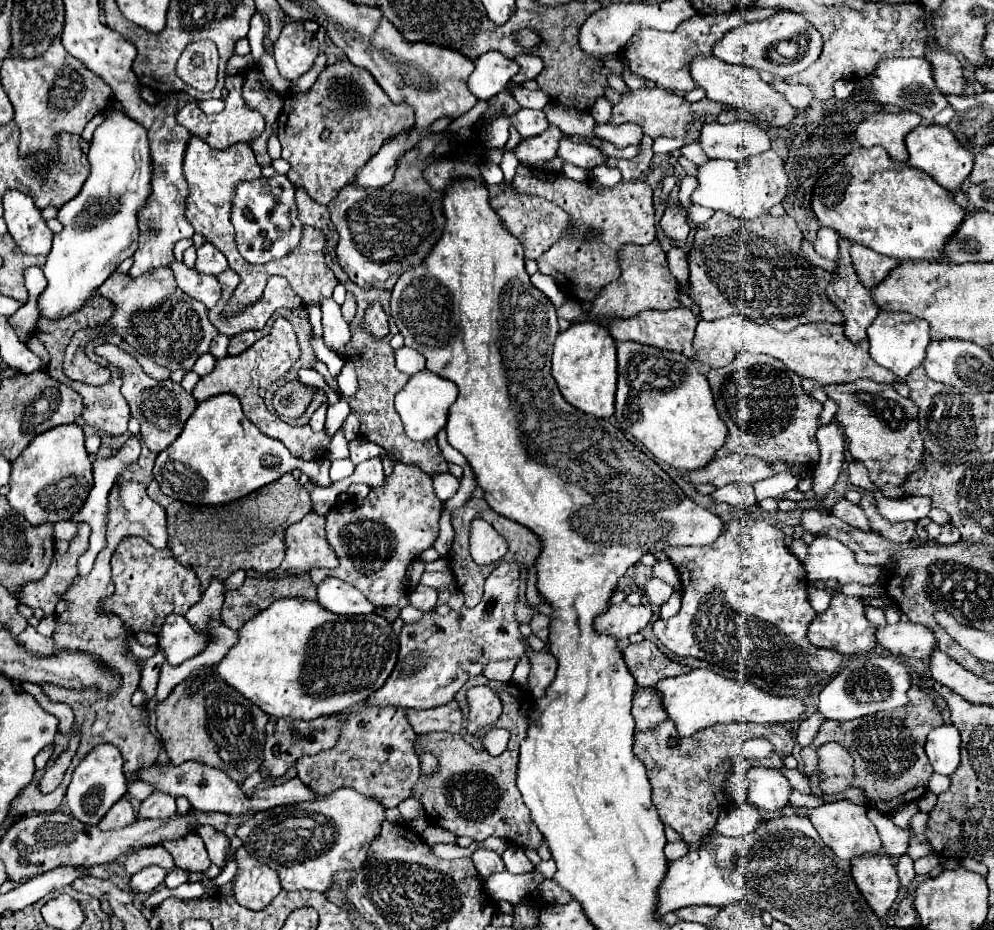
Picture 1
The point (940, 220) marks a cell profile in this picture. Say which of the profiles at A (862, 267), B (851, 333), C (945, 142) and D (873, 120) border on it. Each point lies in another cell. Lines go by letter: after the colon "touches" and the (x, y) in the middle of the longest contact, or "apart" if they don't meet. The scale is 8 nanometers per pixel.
A: touches (875, 250)
B: touches (846, 238)
C: touches (930, 176)
D: touches (885, 151)

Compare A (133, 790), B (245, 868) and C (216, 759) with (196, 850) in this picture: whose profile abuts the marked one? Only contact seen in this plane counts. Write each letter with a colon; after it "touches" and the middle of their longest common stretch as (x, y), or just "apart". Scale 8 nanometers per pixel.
A: apart
B: apart
C: apart

